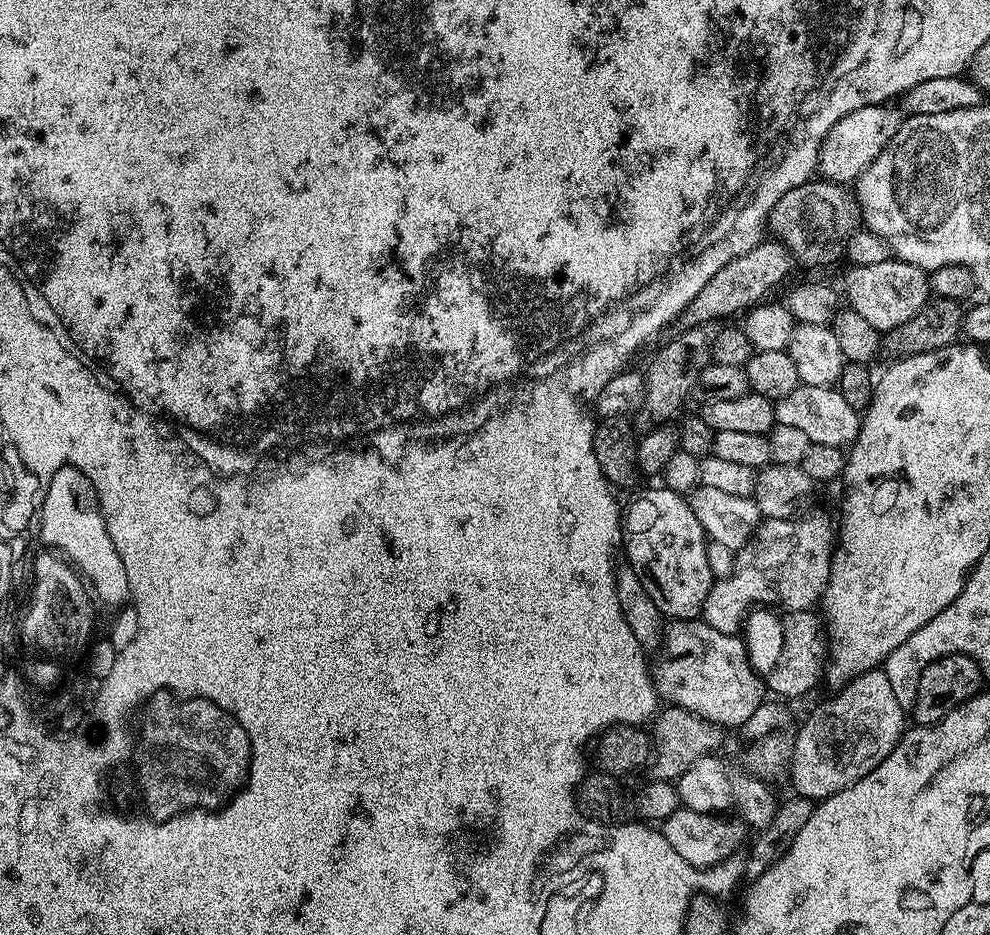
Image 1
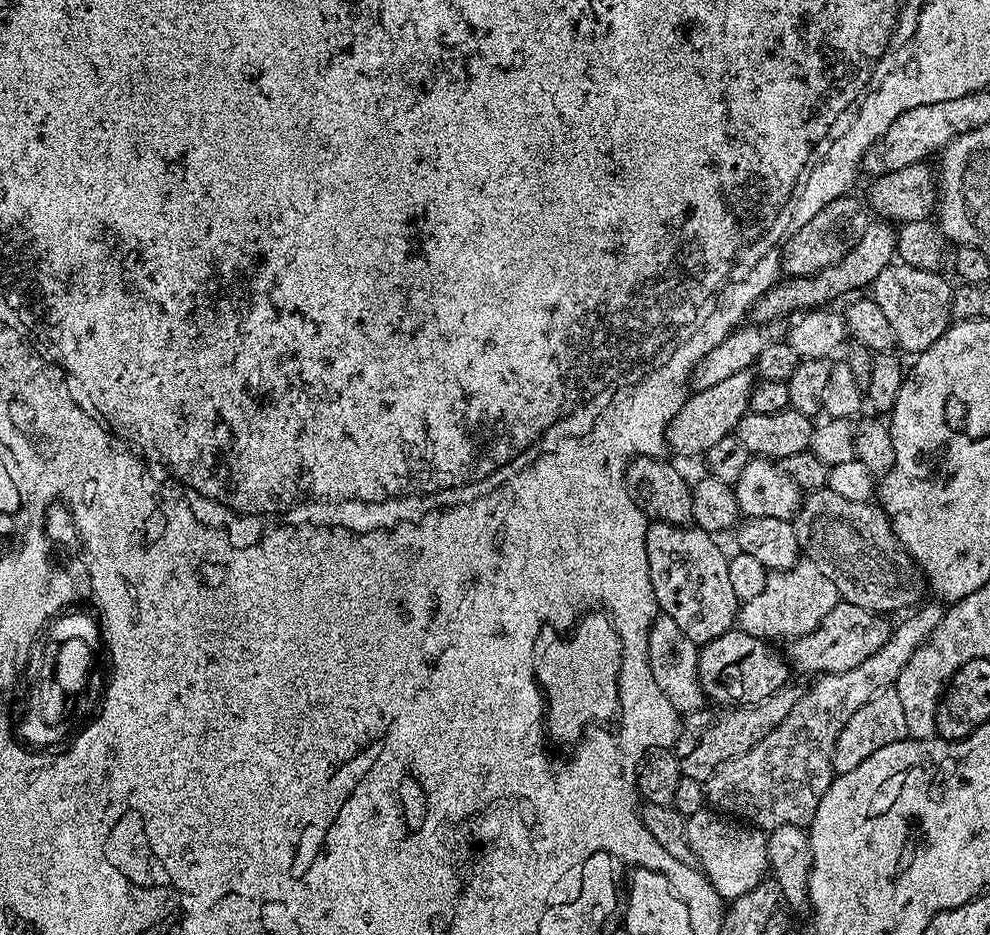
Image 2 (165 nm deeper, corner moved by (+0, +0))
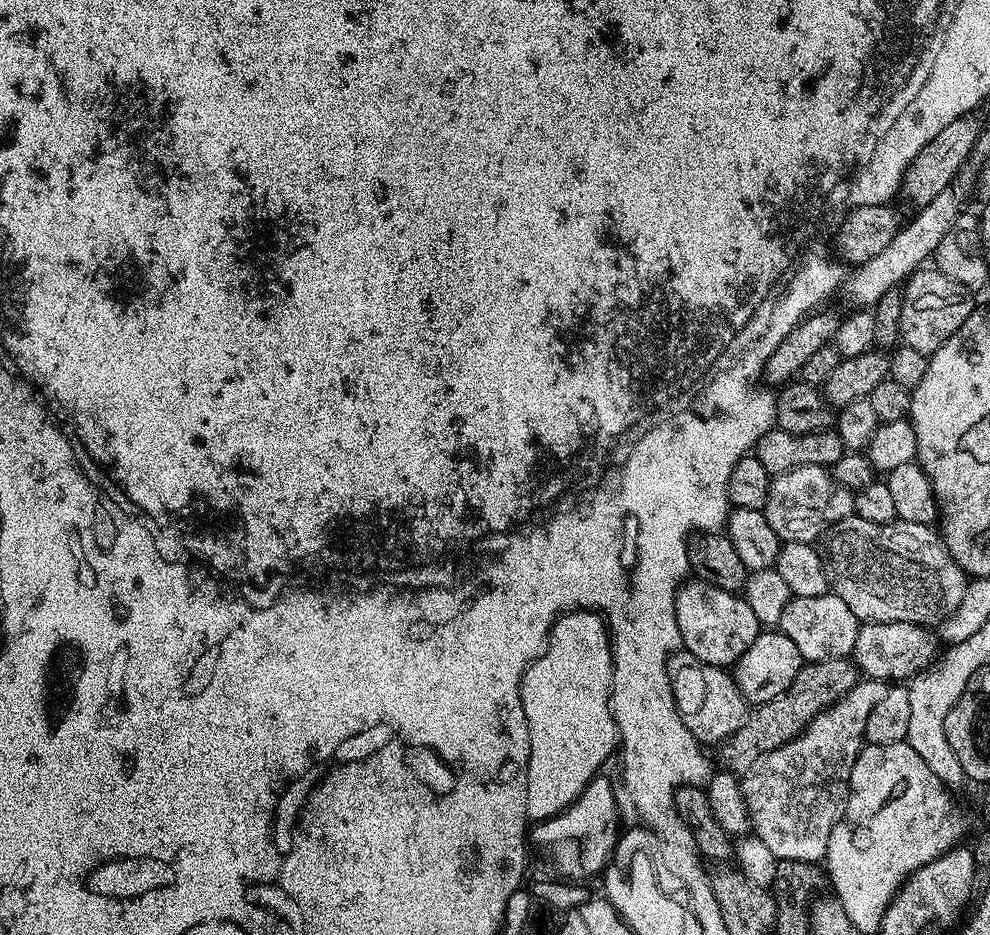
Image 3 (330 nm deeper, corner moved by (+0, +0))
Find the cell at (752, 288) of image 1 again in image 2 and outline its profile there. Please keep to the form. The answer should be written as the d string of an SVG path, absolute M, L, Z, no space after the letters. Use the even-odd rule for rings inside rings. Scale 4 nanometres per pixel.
M852 194L839 196L834 202L822 206L822 210L818 210L818 214L814 214L814 218L810 218L810 222L802 226L802 230L798 230L784 241L778 256L781 269L789 277L813 276L826 270L826 266L834 266L842 258L846 258L850 250L854 250L858 238L862 238L866 230L869 219L870 212L863 199L855 200Z

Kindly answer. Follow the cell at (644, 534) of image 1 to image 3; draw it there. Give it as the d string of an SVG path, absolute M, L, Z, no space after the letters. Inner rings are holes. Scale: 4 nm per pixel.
M685 579L676 592L674 610L683 651L694 654L694 658L710 666L725 670L739 662L762 631L758 618L754 618L754 610L750 610L743 598L735 592L727 592L725 588L710 586L705 580Z

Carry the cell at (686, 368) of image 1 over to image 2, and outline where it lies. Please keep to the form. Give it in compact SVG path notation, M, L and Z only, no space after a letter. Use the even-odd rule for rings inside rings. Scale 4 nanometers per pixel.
M879 218L869 219L862 238L858 238L854 250L850 250L846 258L842 258L834 266L826 266L826 270L813 276L781 279L772 288L768 288L755 297L753 304L756 305L752 308L752 316L756 320L753 321L757 325L764 326L772 322L768 320L776 320L780 315L788 316L791 312L800 314L807 310L816 310L831 305L828 304L831 300L836 300L847 292L854 292L858 288L867 289L874 282L874 278L878 278L878 274L882 274L882 270L886 270L886 266L897 259L897 231L895 223Z

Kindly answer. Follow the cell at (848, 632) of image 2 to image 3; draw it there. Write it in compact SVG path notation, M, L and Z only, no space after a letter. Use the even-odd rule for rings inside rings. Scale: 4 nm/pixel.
M910 622L861 623L858 638L854 638L851 659L867 679L885 682L908 682L912 677L937 663L938 636L922 624Z

